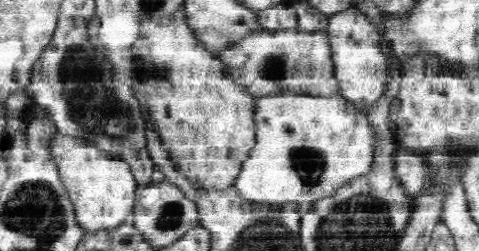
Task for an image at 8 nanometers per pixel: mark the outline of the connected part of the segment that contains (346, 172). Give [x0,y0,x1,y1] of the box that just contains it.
[233,93,381,209]

